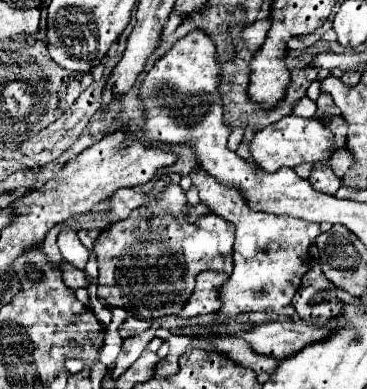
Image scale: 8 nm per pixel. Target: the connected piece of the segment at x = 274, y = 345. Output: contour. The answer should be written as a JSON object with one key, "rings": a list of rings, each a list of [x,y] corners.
{"rings":[[[269,321],[243,333],[243,339],[253,347],[255,353],[283,359],[309,343],[325,339],[329,333],[331,327],[327,325],[315,327],[315,325],[303,325],[295,321],[285,321],[285,323]]]}

